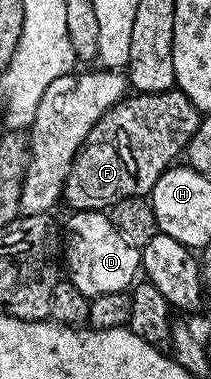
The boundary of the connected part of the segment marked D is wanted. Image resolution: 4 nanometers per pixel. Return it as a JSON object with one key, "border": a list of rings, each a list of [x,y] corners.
{"border":[[[82,211],[70,214],[62,230],[64,266],[67,277],[88,298],[100,294],[127,291],[141,271],[141,249],[128,243],[115,226],[113,219],[103,211]]]}

